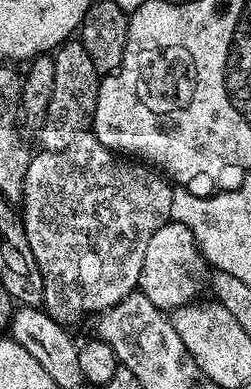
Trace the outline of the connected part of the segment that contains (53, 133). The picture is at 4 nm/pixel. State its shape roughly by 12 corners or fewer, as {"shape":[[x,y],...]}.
{"shape":[[78,39],[52,62],[44,149],[89,132],[102,75]]}

